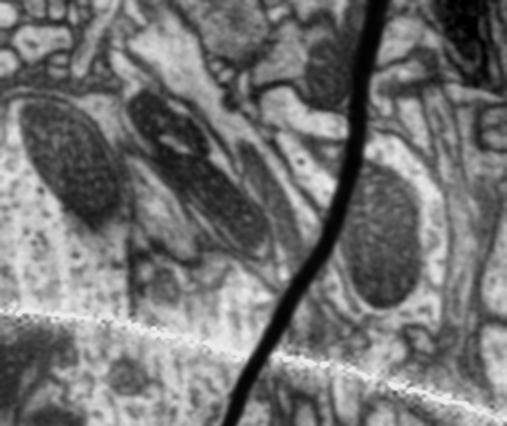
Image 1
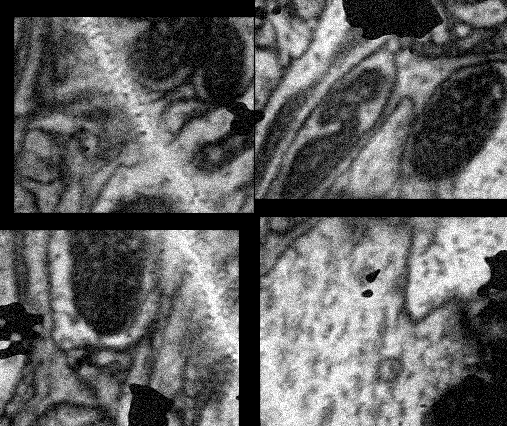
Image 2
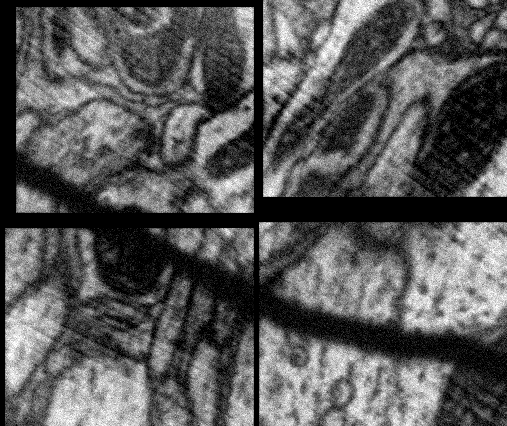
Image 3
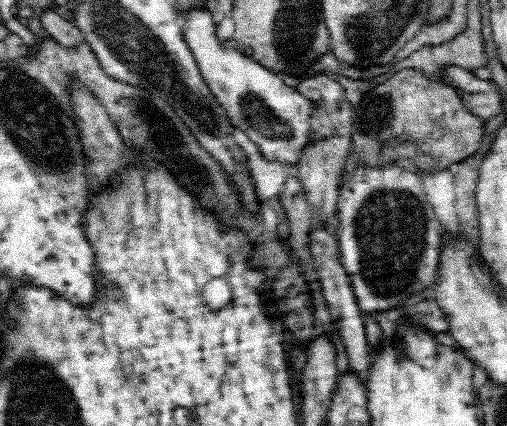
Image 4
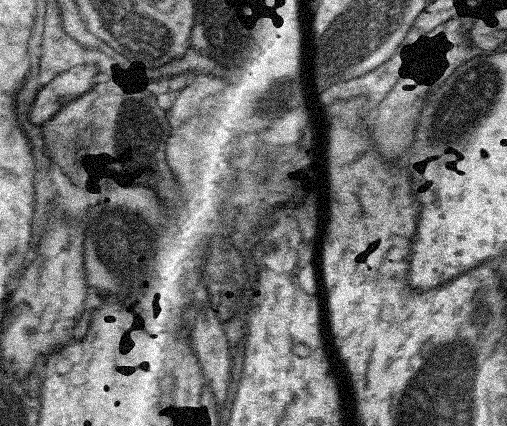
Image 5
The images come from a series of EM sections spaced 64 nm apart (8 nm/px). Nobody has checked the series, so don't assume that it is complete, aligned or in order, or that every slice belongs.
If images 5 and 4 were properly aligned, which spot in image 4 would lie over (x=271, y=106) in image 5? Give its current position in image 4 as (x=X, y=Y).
(x=258, y=120)

